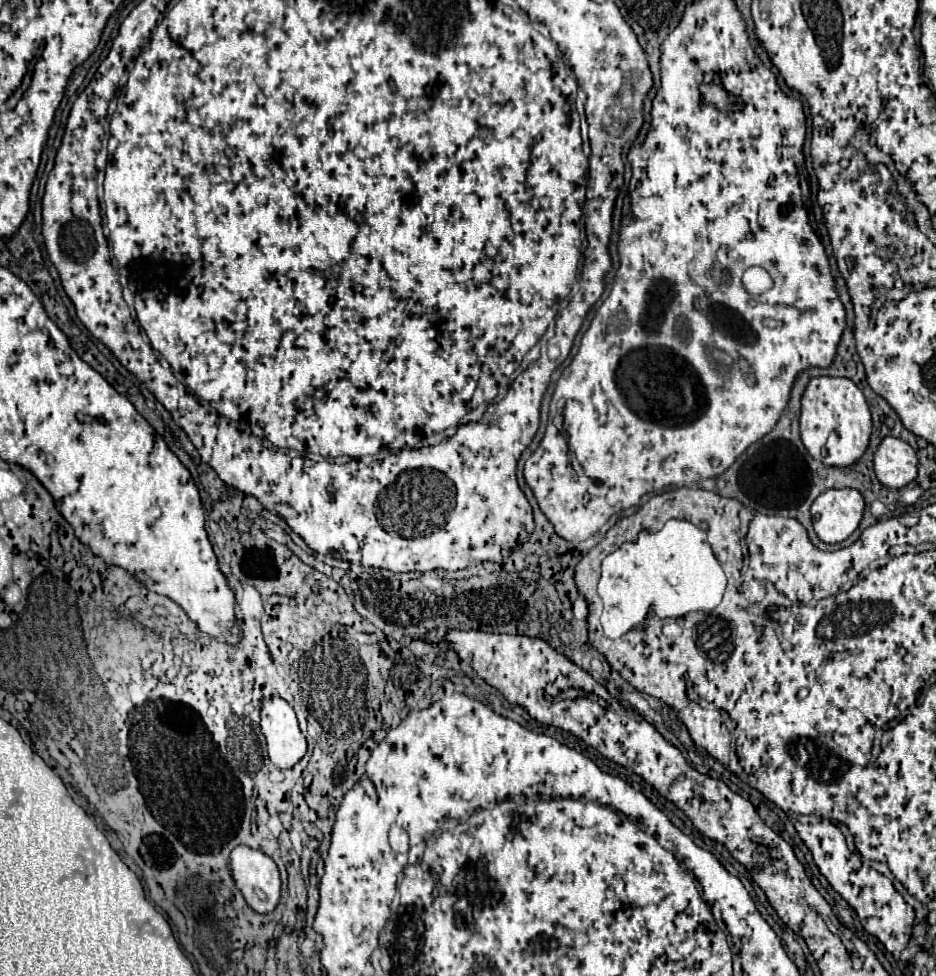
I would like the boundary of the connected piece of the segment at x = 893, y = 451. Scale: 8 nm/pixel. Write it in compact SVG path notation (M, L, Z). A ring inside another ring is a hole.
M885 437L875 451L875 475L887 489L903 489L917 477L915 451L897 437Z

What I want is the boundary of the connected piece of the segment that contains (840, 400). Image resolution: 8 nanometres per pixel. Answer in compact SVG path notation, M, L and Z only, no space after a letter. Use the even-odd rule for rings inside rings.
M815 377L809 381L803 399L801 399L801 441L809 455L817 461L823 461L829 467L849 467L853 465L867 449L871 437L871 411L859 391L859 387L843 377ZM821 449L827 449L827 457L821 457Z

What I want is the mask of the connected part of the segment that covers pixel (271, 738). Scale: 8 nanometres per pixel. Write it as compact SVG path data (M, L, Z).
M281 697L261 703L261 731L267 739L269 759L281 769L291 769L307 751L307 741L299 729L293 707Z

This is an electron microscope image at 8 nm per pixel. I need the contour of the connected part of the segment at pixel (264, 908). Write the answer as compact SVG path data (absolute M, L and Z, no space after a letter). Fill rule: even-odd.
M235 847L231 851L231 871L237 889L253 911L265 915L277 907L281 881L279 869L271 857L251 847Z

